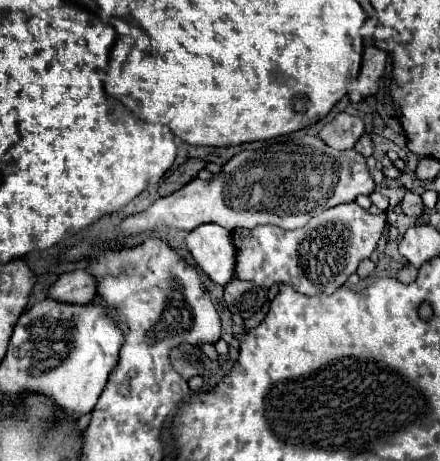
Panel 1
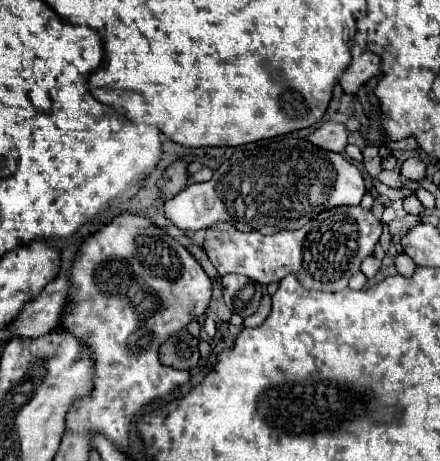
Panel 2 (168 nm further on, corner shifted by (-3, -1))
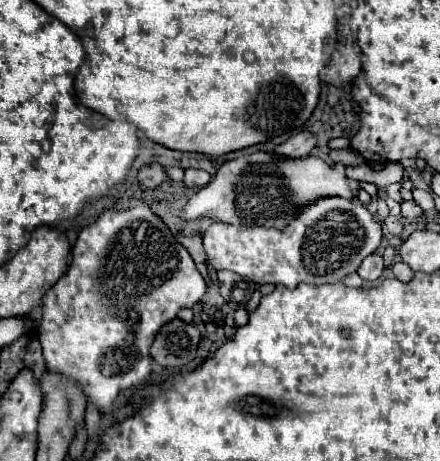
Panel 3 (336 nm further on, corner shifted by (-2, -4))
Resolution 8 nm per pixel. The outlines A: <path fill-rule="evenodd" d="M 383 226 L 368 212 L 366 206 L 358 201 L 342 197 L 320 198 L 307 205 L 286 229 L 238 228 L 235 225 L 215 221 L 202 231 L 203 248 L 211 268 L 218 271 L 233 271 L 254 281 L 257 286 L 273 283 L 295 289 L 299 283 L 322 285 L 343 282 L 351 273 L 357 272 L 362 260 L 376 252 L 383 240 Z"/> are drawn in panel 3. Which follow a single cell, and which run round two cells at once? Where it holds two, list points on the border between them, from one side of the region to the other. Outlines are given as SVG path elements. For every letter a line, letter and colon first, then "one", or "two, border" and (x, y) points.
A: one

